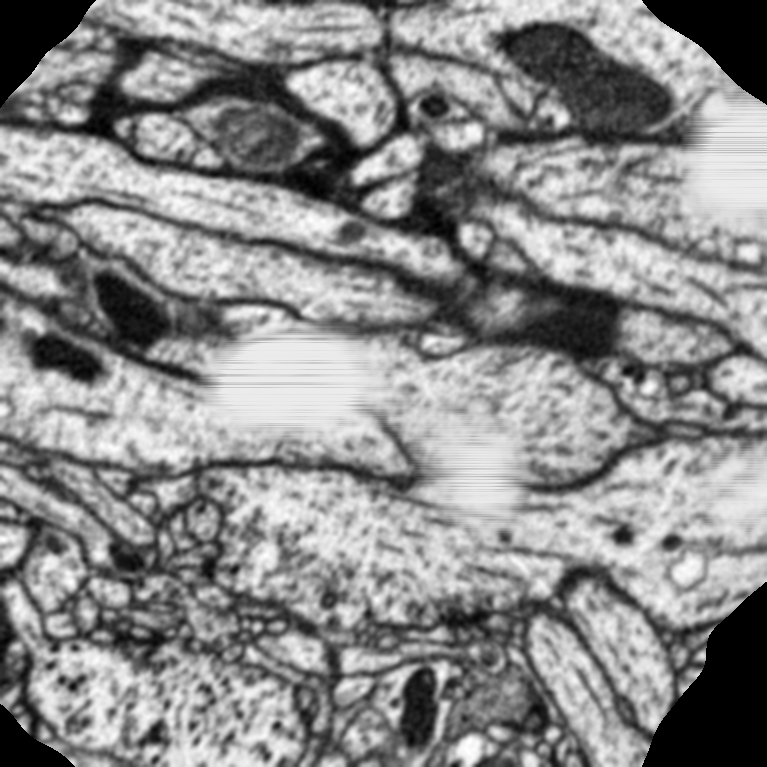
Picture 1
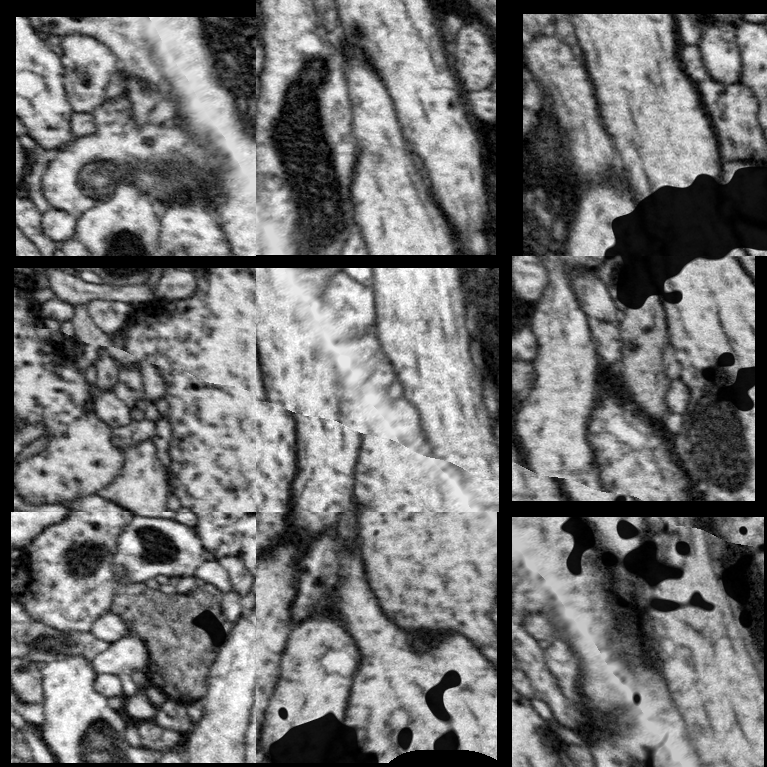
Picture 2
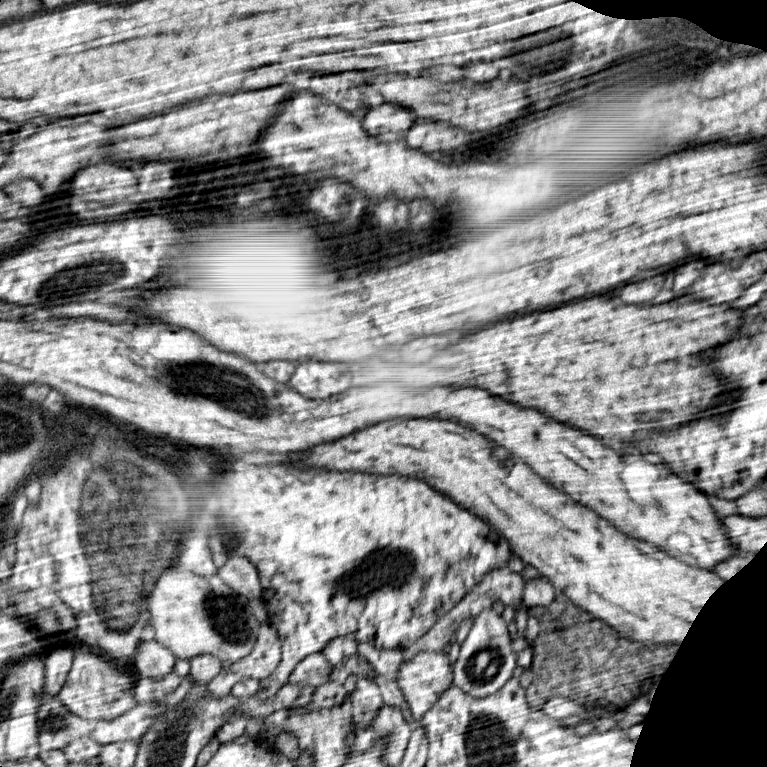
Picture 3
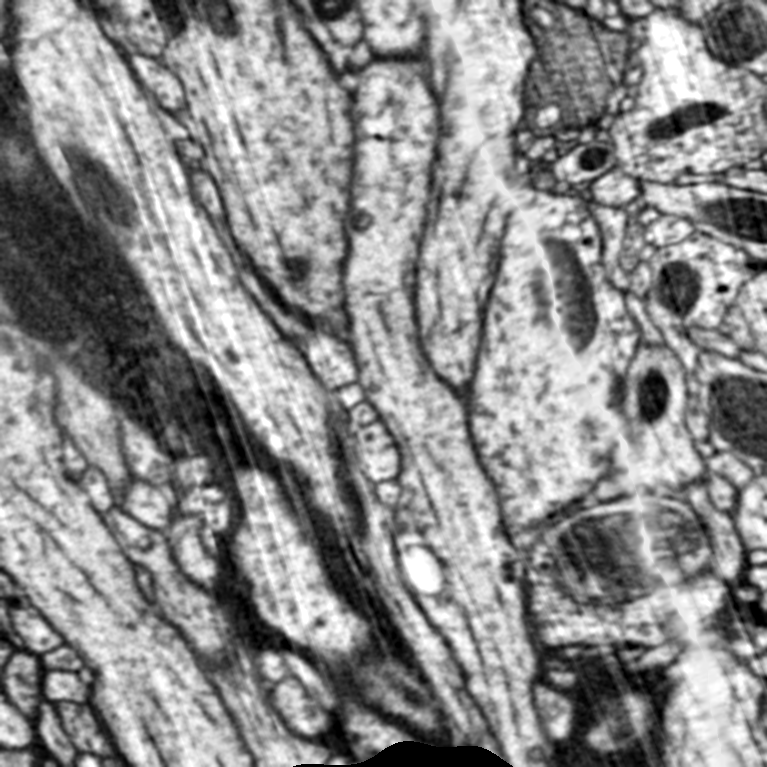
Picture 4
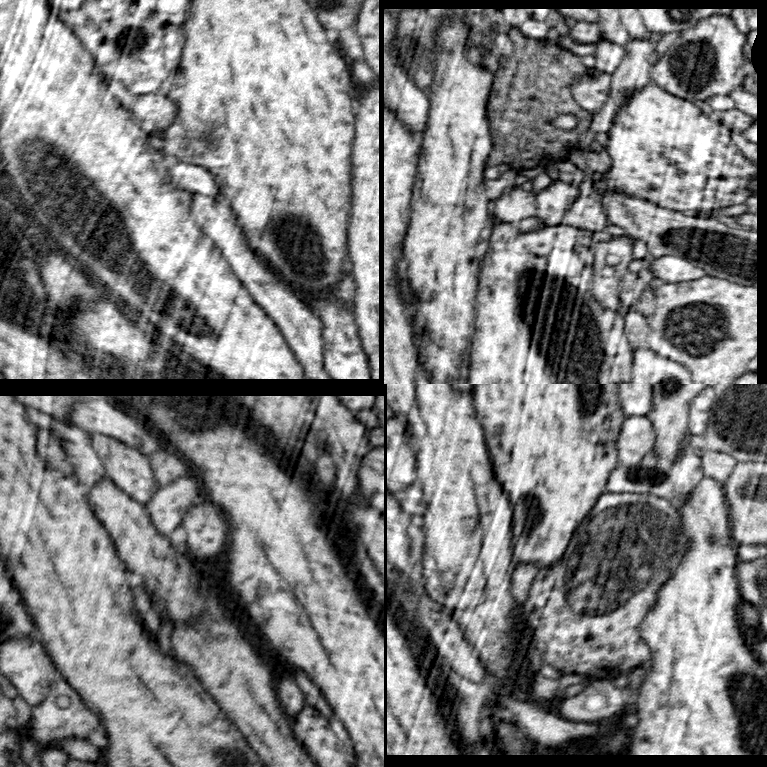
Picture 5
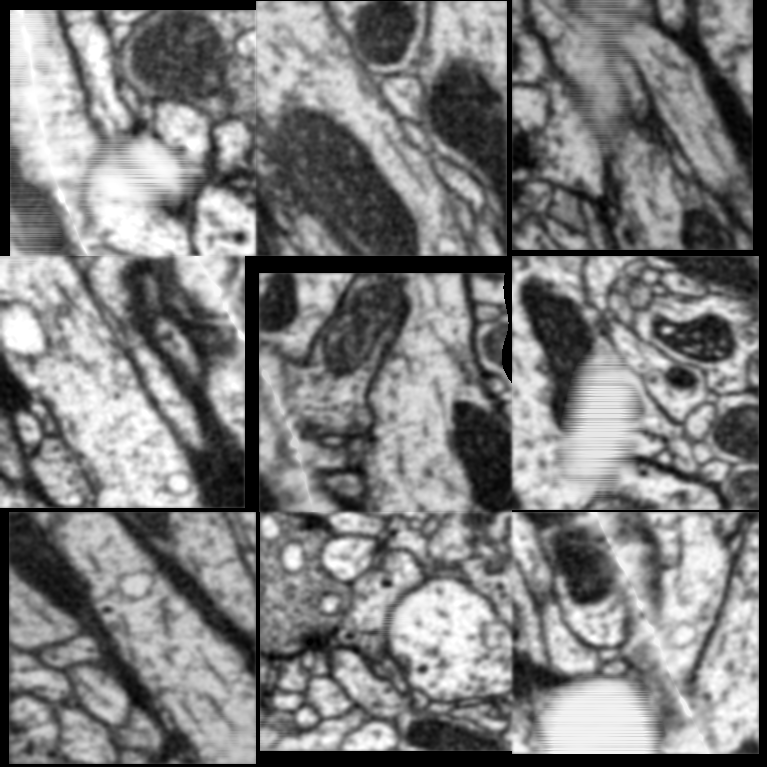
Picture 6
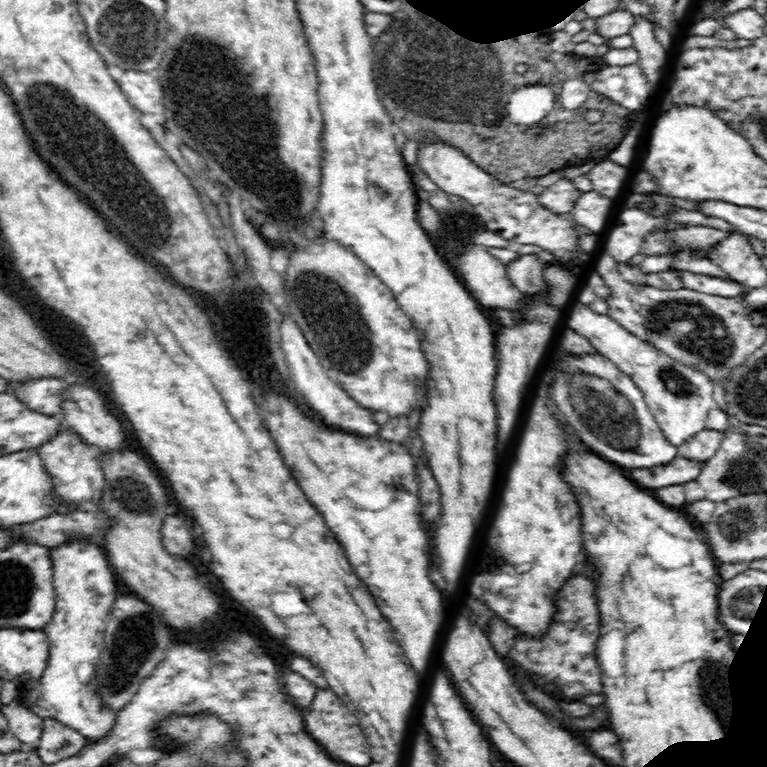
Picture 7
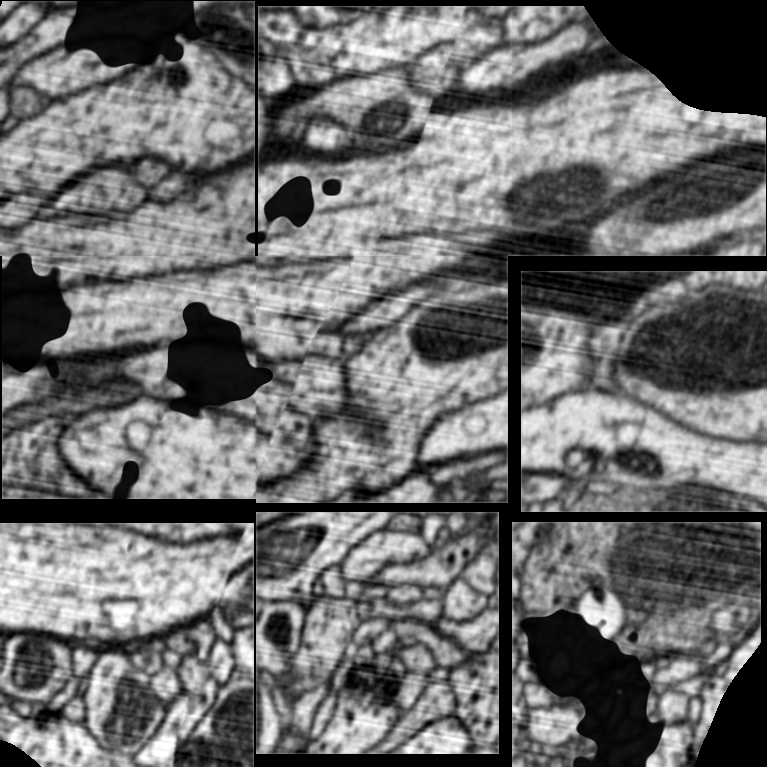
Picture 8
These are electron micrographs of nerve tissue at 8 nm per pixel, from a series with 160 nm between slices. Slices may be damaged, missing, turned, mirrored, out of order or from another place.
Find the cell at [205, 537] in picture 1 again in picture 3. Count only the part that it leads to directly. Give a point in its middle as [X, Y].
[242, 578]

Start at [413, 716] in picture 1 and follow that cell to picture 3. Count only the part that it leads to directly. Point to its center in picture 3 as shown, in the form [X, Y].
[483, 662]

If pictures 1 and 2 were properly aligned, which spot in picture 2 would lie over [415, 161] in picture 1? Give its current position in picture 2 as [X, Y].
[564, 284]

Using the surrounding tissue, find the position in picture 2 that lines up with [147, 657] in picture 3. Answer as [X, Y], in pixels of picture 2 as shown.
[68, 206]

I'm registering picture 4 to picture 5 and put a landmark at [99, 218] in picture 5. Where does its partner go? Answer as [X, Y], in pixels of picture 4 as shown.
[122, 194]

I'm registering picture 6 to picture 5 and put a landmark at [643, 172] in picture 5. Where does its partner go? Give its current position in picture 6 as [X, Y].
[404, 654]

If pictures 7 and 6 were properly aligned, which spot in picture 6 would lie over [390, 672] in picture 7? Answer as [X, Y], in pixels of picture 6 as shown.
[115, 409]

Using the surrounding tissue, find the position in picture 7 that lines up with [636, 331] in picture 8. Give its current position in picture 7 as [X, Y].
[250, 184]

